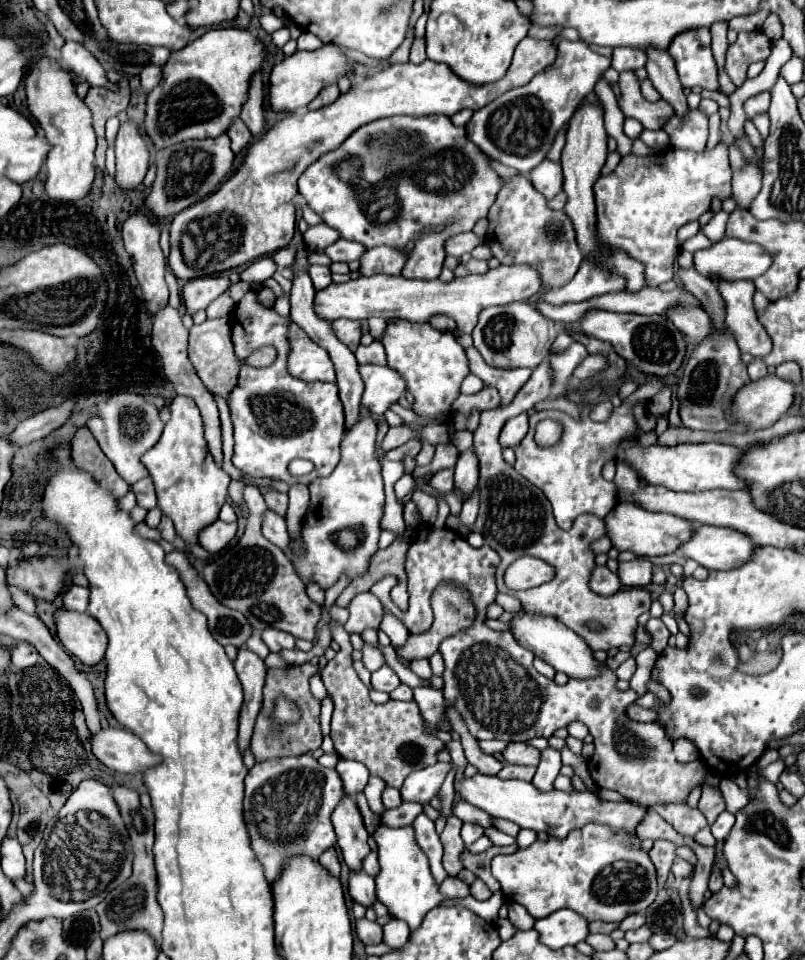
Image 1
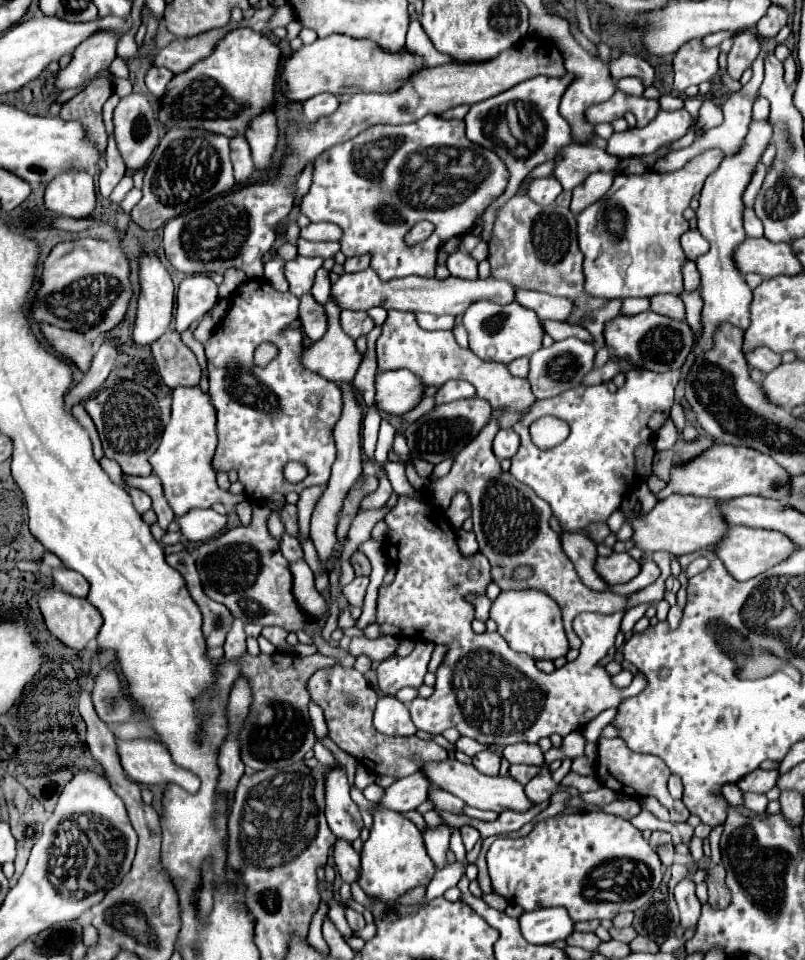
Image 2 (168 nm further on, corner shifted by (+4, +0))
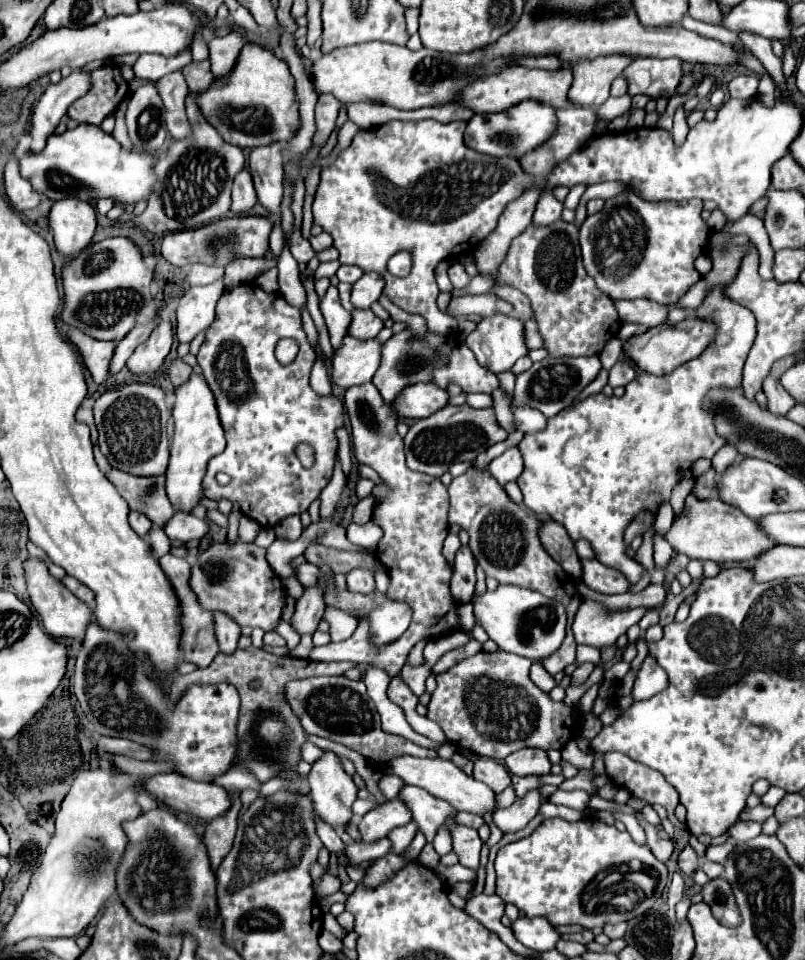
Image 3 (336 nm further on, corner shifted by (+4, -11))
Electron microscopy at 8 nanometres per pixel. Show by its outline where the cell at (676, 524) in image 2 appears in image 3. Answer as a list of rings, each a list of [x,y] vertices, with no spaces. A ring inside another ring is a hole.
[[[694,495],[686,497],[680,517],[674,517],[674,523],[664,539],[672,545],[676,553],[682,553],[698,561],[750,561],[770,549],[774,543],[760,531],[758,523],[740,513],[740,509],[722,503],[720,499],[696,499]]]

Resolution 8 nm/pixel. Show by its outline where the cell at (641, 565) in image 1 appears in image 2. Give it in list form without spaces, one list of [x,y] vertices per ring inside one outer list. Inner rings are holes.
[[[612,552],[606,558],[598,556],[594,568],[608,584],[626,584],[640,572],[640,564],[626,552]]]

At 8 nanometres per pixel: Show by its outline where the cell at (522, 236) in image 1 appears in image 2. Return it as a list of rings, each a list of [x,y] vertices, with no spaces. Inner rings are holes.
[[[516,194],[498,212],[492,242],[488,246],[488,262],[492,266],[492,276],[498,280],[508,280],[516,288],[538,290],[552,296],[564,296],[574,302],[574,312],[568,316],[570,324],[582,324],[584,316],[602,308],[608,300],[594,298],[584,290],[582,272],[582,252],[576,238],[576,216],[568,208],[554,206],[542,208],[532,202],[526,194]]]

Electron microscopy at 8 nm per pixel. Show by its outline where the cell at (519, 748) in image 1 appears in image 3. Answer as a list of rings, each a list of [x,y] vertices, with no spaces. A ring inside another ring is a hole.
[[[520,749],[504,759],[504,765],[512,775],[546,775],[550,773],[550,761],[542,749]]]

